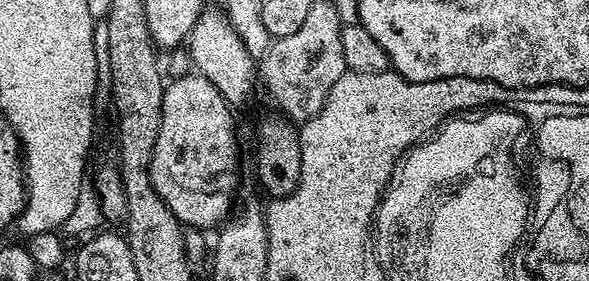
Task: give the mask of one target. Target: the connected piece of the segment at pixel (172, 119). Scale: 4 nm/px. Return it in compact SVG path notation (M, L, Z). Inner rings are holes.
M195 72L192 75L192 78L175 78L172 82L170 79L166 83L163 92L163 107L161 108L161 128L157 132L157 144L150 165L151 179L153 180L153 188L157 188L161 200L165 200L165 204L173 212L173 216L177 216L177 220L183 223L184 227L194 227L196 230L207 232L210 226L216 225L215 227L218 227L226 222L232 213L231 205L235 202L235 189L239 186L239 138L235 135L235 118L231 115L233 113L232 107L221 96L221 92L202 74Z

